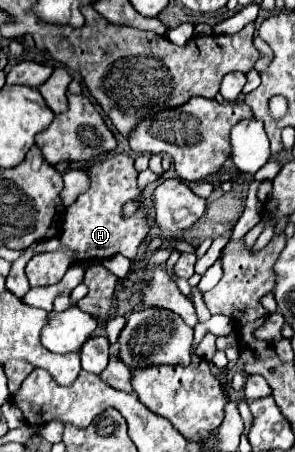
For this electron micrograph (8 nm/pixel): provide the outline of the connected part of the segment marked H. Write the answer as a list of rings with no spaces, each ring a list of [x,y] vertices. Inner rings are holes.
[[[115,154],[111,158],[99,160],[95,164],[85,166],[83,170],[89,176],[89,188],[79,194],[79,198],[65,212],[65,246],[55,252],[45,252],[43,256],[35,256],[29,260],[25,272],[29,278],[29,286],[51,286],[57,284],[67,268],[75,262],[85,260],[105,260],[115,254],[123,254],[133,260],[137,256],[137,248],[149,234],[147,212],[143,210],[143,192],[137,186],[137,170],[133,166],[135,160],[127,154]],[[135,200],[139,206],[133,216],[123,218],[123,206]]]

